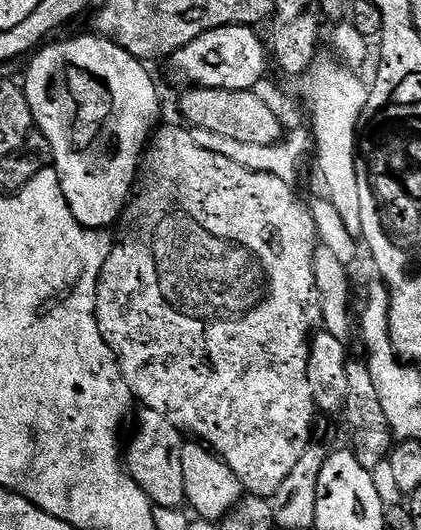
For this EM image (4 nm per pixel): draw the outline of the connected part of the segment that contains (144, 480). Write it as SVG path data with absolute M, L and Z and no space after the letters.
M143 407L139 415L139 428L135 440L125 447L125 466L135 484L151 498L155 507L182 508L187 503L185 491L185 465L181 465L181 453L185 442L184 432L178 423L157 409Z

